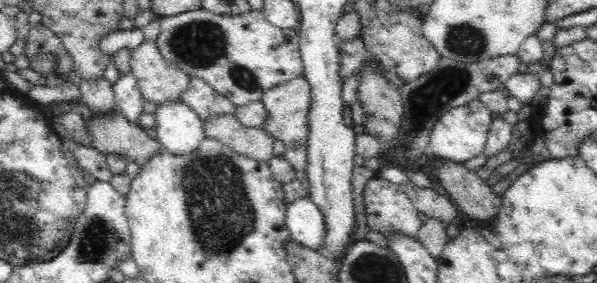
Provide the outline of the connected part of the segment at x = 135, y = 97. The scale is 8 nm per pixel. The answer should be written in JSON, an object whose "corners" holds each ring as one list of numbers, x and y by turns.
{"corners":[[132,71,126,74,120,73,120,78,113,84,115,96,115,108,131,124,139,124,143,114,143,96,138,88,138,79]]}

